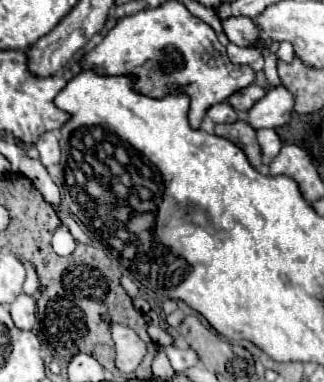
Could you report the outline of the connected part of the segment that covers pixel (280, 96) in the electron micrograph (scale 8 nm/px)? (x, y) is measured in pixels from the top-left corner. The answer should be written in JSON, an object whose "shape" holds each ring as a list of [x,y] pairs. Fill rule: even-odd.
{"shape":[[[270,87],[266,95],[248,111],[248,123],[254,129],[262,127],[282,127],[290,121],[290,113],[294,109],[294,95],[284,87]]]}

